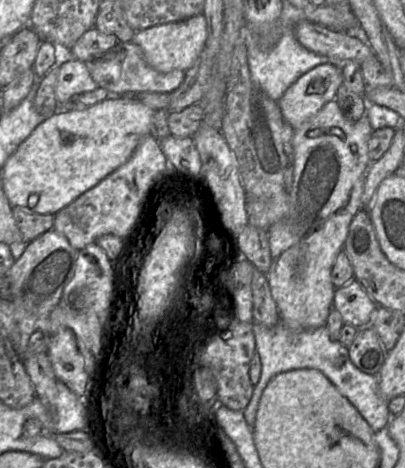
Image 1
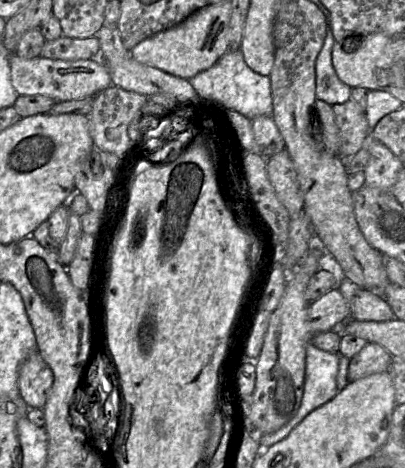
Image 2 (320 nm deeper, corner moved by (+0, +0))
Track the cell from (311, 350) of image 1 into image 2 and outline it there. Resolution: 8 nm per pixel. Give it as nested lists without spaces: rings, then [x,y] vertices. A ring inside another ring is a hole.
[[[311,341],[306,347],[306,372],[302,401],[296,415],[273,433],[264,434],[260,444],[263,448],[283,440],[304,418],[324,405],[338,393],[337,374],[340,354],[315,347]]]

